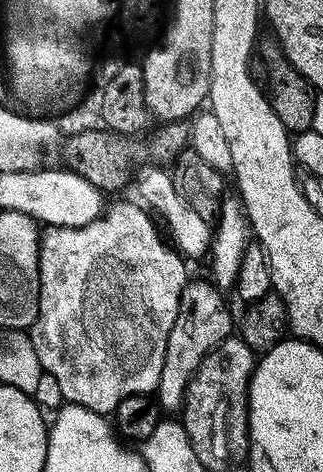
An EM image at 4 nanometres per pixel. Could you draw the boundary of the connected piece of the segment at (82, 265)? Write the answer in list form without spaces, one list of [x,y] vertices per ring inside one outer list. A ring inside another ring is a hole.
[[[139,202],[136,203],[116,203],[113,207],[111,204],[94,221],[90,221],[90,225],[85,227],[48,227],[40,236],[40,300],[38,301],[38,317],[30,328],[34,352],[37,353],[43,370],[49,376],[52,374],[52,379],[56,382],[56,387],[60,390],[65,404],[73,403],[79,407],[96,411],[102,416],[115,412],[117,405],[126,397],[152,395],[155,392],[158,377],[162,377],[162,361],[166,357],[166,341],[170,337],[170,329],[174,329],[174,317],[178,317],[182,289],[190,281],[190,274],[188,275],[187,269],[184,268],[185,260],[180,252],[169,246],[167,242],[164,244],[160,240],[160,235],[156,232],[155,225],[152,224],[153,216]]]

